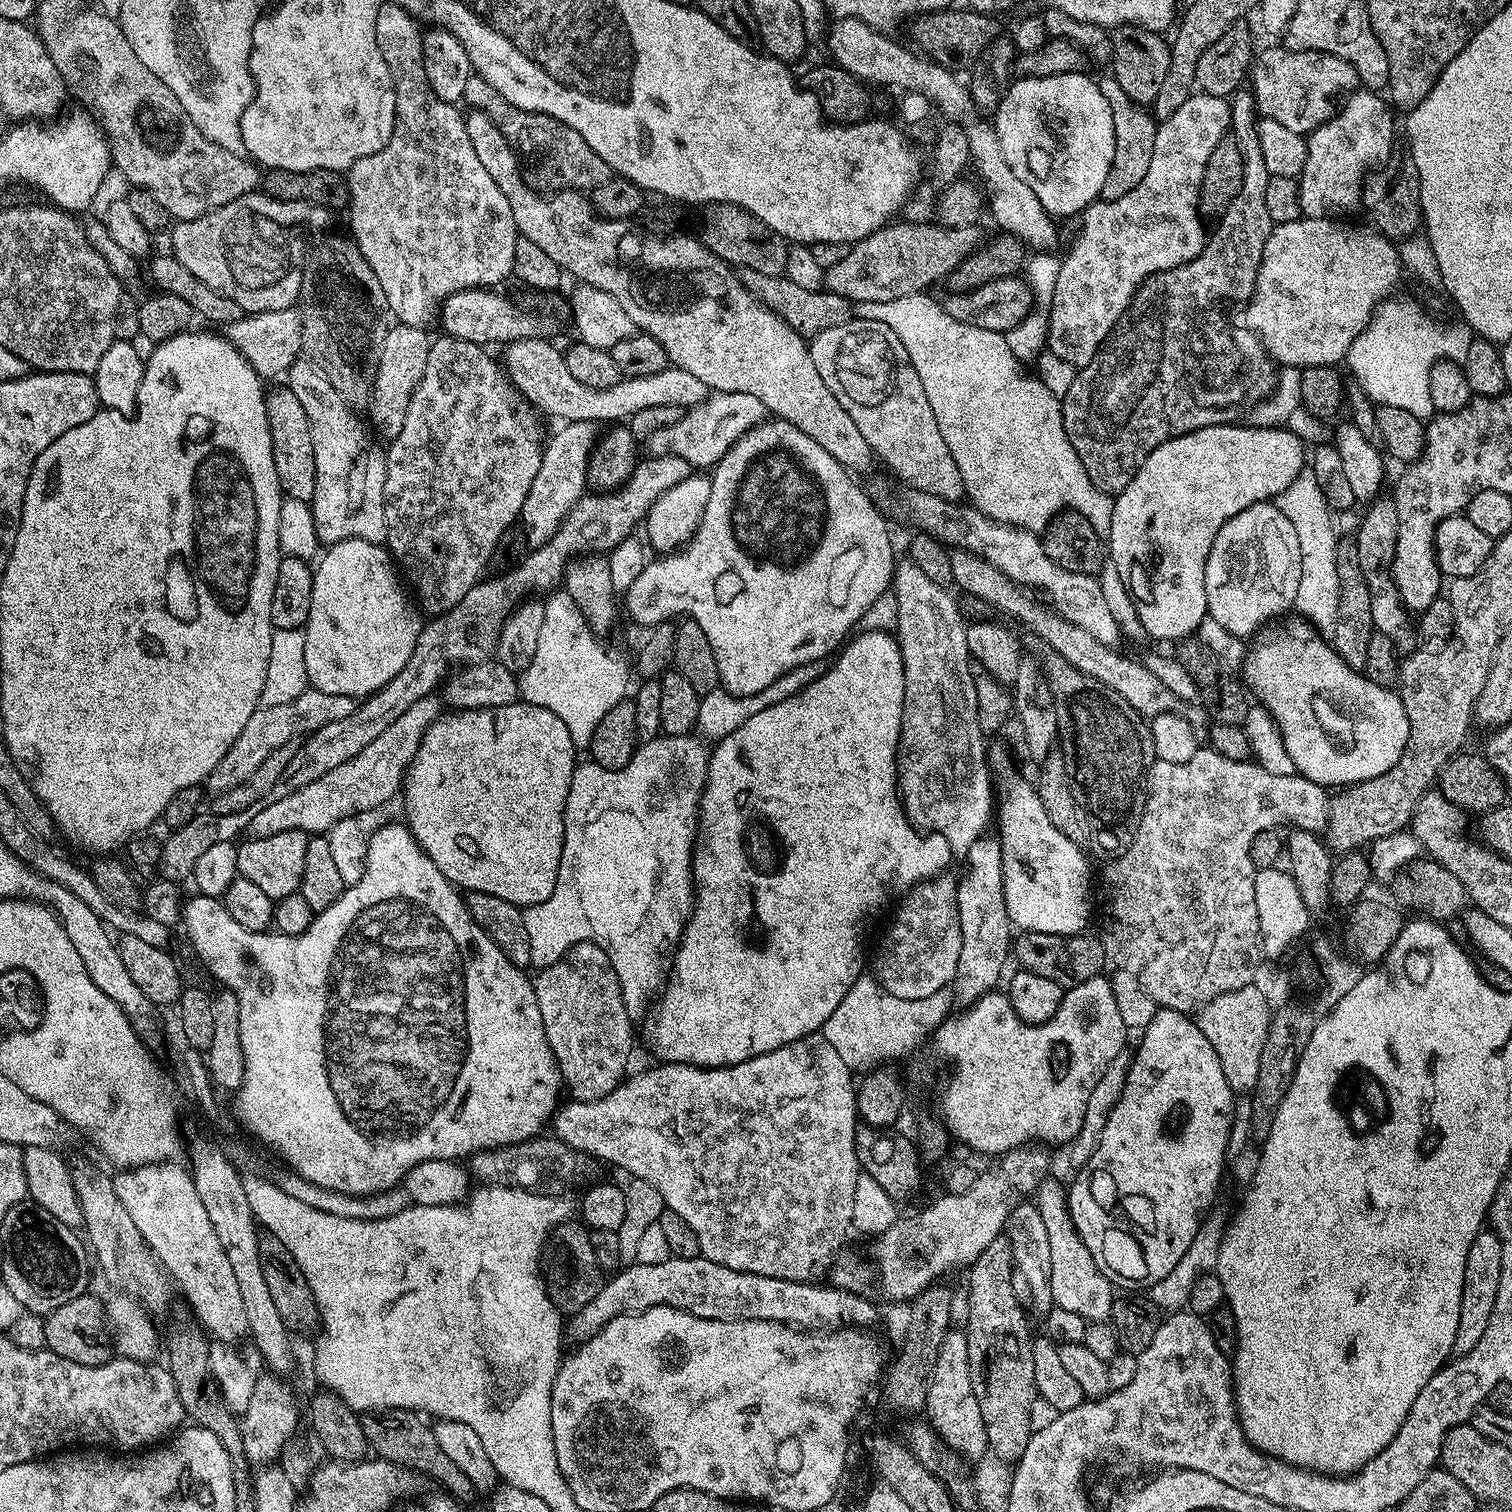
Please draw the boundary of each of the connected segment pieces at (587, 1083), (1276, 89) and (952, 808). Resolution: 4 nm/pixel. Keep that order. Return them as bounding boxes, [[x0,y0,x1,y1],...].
[[533,941,634,1101],[1250,46,1360,134],[891,558,994,858]]

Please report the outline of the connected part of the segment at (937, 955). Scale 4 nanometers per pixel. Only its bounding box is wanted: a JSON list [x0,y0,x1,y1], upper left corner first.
[874,874,962,998]

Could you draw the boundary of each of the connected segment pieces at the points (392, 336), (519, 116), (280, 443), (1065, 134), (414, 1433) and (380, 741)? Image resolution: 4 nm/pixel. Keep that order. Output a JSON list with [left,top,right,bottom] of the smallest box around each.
[[371,323,433,438],[463,74,613,194],[264,386,316,502],[994,70,1114,218],[360,1408,478,1502],[247,694,442,838]]

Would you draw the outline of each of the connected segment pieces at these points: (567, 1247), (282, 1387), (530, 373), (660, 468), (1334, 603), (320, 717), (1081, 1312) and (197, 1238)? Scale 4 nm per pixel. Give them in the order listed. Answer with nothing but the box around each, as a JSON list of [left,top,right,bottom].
[[542,1218,606,1314],[239,1374,302,1466],[502,338,710,422],[494,456,694,609],[1278,470,1338,634],[206,687,358,794],[1034,1178,1113,1322],[112,1162,247,1345]]

